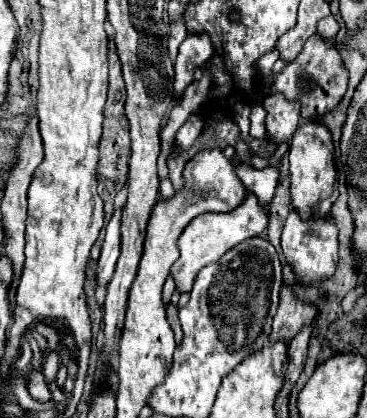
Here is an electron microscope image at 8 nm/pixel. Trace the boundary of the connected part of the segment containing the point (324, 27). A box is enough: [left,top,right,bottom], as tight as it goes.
[317,16,339,38]

